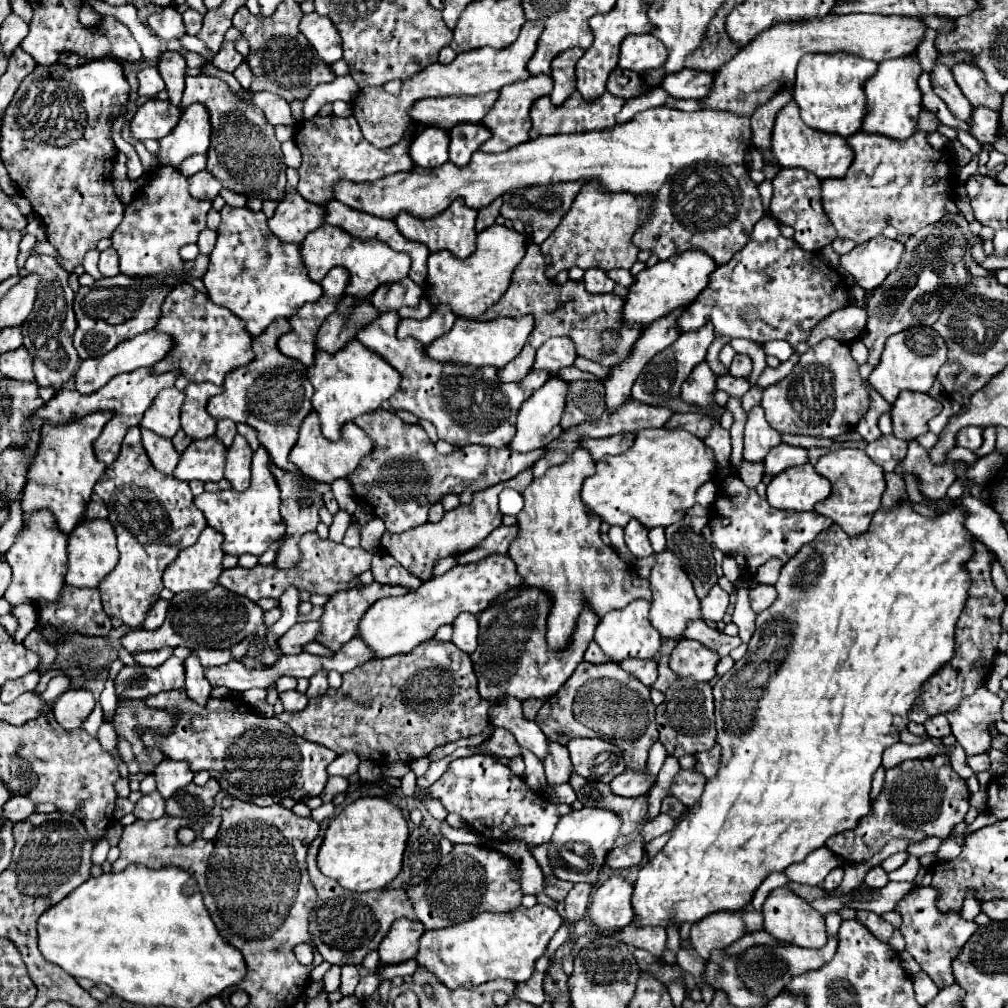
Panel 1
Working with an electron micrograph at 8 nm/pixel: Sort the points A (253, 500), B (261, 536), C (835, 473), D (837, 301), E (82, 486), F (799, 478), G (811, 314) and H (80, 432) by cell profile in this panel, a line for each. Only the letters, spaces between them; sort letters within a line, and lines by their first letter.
A B
C
D G
E H
F

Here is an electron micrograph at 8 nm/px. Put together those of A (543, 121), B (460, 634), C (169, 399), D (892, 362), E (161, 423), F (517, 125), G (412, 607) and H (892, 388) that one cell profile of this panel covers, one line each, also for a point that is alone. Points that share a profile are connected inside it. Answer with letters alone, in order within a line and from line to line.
A
B
C E
D H
F
G

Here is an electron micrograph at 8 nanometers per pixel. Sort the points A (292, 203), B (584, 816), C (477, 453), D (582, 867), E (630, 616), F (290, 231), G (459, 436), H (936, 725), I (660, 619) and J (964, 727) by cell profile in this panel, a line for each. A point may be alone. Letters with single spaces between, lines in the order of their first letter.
A F
B D
C
E
G
H
I
J

